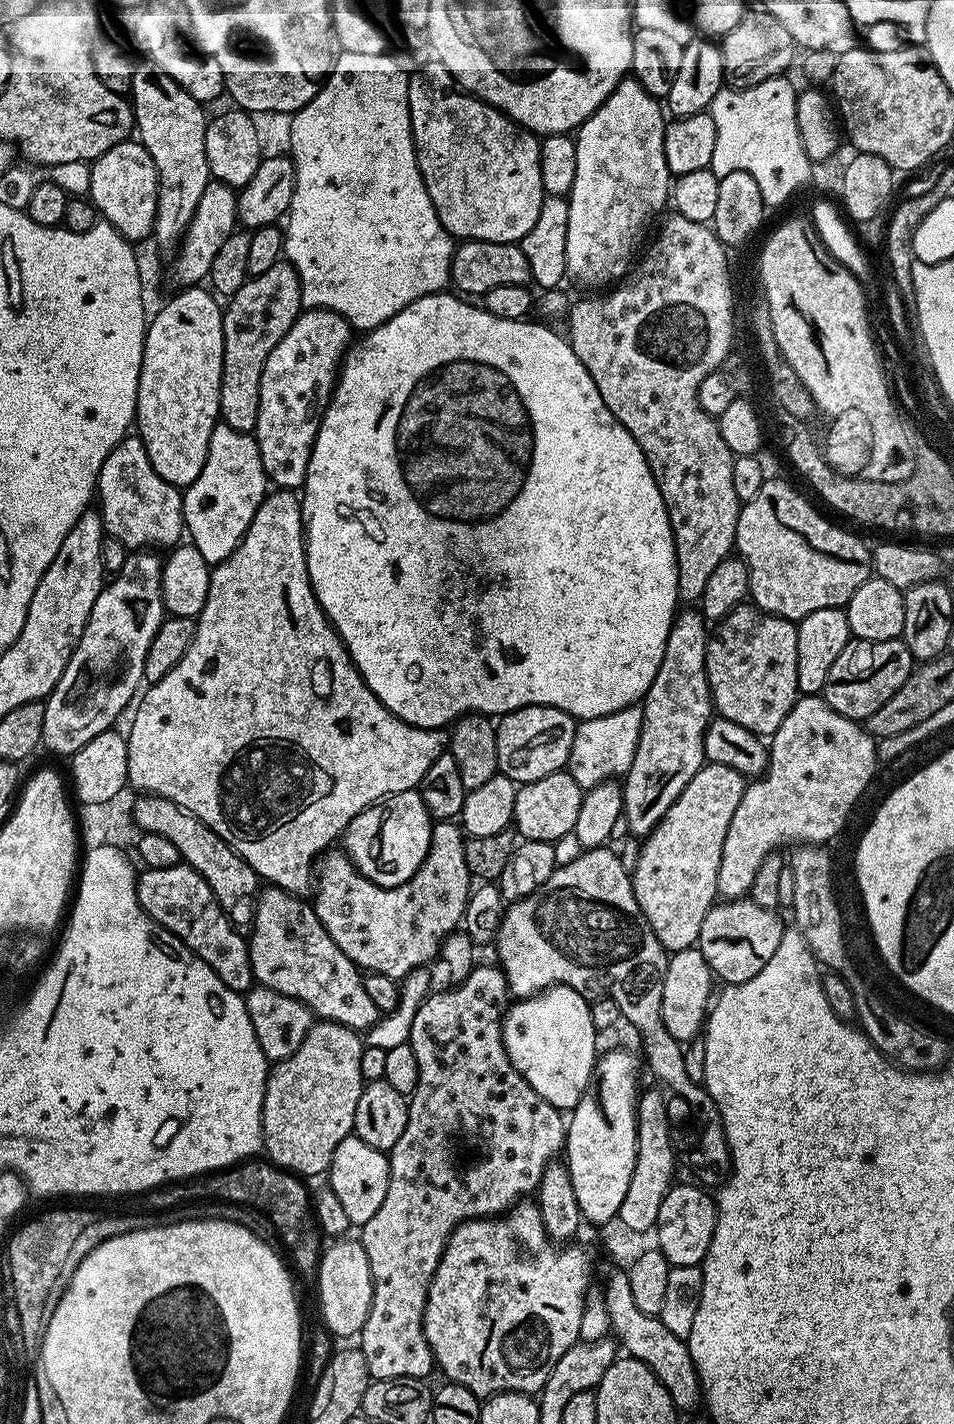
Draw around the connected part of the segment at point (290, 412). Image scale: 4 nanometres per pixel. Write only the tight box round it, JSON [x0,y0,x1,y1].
[254,308,353,489]

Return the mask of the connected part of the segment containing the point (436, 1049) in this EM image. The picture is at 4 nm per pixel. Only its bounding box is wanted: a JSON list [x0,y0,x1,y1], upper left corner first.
[358,964,566,1380]

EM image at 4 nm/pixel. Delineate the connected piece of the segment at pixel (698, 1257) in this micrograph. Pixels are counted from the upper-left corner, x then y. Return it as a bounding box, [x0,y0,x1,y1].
[654,1183,718,1267]

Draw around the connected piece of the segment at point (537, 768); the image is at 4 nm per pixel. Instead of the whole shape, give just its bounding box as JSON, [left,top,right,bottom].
[496,704,578,785]

